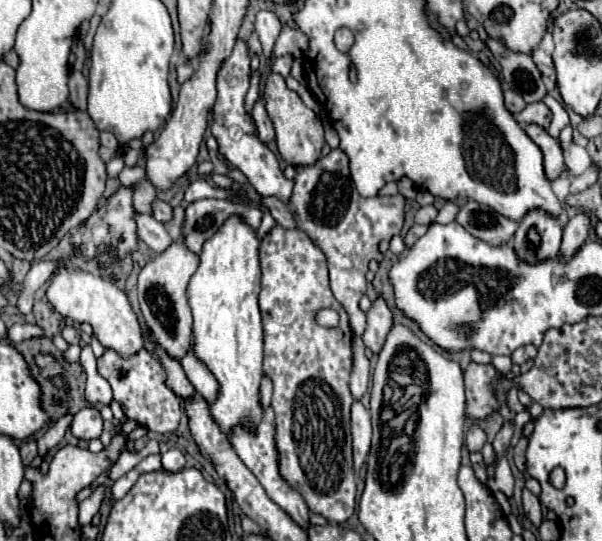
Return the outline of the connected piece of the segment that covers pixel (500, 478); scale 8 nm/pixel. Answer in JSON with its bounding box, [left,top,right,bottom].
[487,462,514,498]

